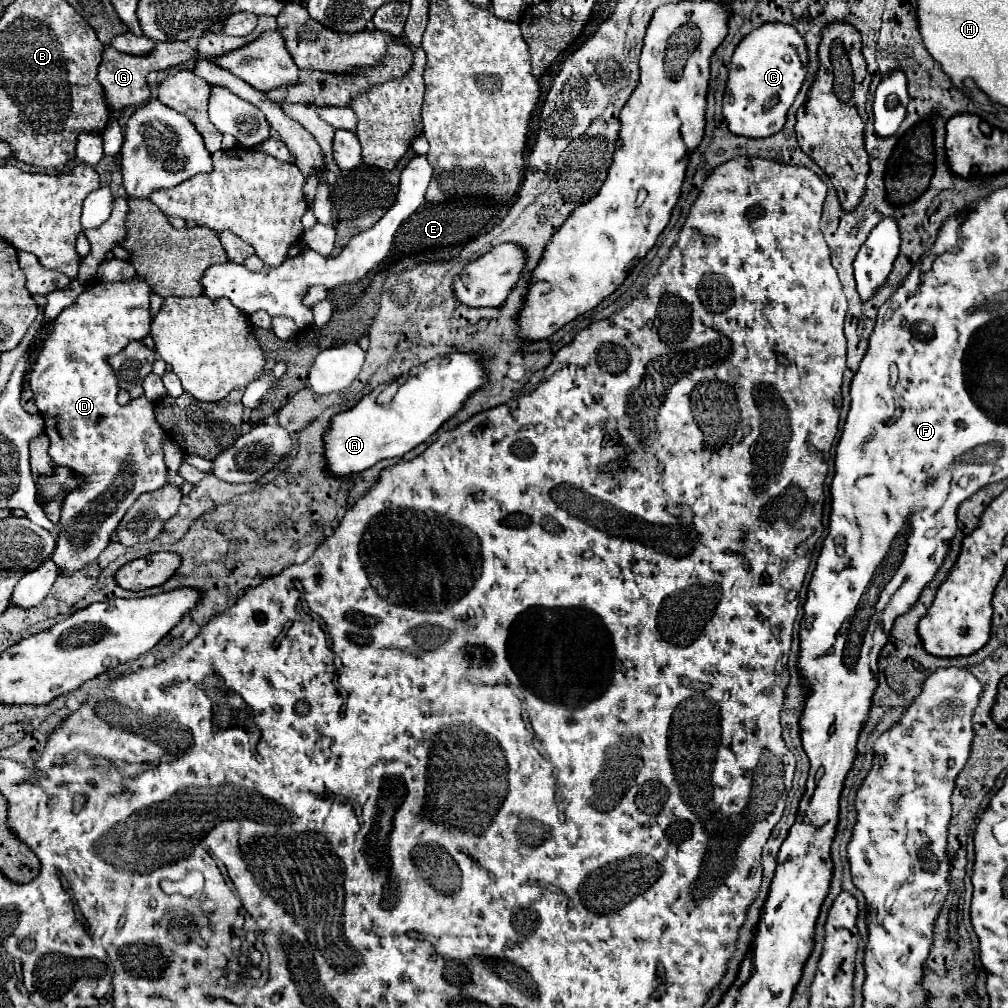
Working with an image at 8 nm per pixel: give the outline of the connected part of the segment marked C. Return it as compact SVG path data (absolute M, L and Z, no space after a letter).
M768 22L750 32L736 48L724 94L724 118L736 136L766 138L786 124L786 112L808 74L808 46L794 26Z

